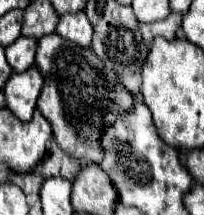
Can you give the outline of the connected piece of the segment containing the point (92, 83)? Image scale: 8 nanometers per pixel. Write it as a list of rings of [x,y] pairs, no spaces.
[[[56,33],[38,39],[36,67],[44,77],[38,109],[50,121],[60,147],[72,157],[98,163],[102,157],[98,145],[102,129],[110,125],[120,111],[130,109],[130,93],[126,93],[126,87],[118,81],[116,73],[110,71],[90,47],[74,45]]]

